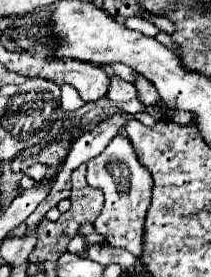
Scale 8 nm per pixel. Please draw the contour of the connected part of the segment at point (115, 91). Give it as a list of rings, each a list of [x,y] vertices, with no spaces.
[[[103,66],[105,72],[111,76],[111,86],[109,86],[109,92],[107,92],[107,98],[113,100],[113,102],[129,102],[137,96],[137,90],[131,82],[125,82],[121,80],[119,76],[115,76],[115,72],[107,66]]]

